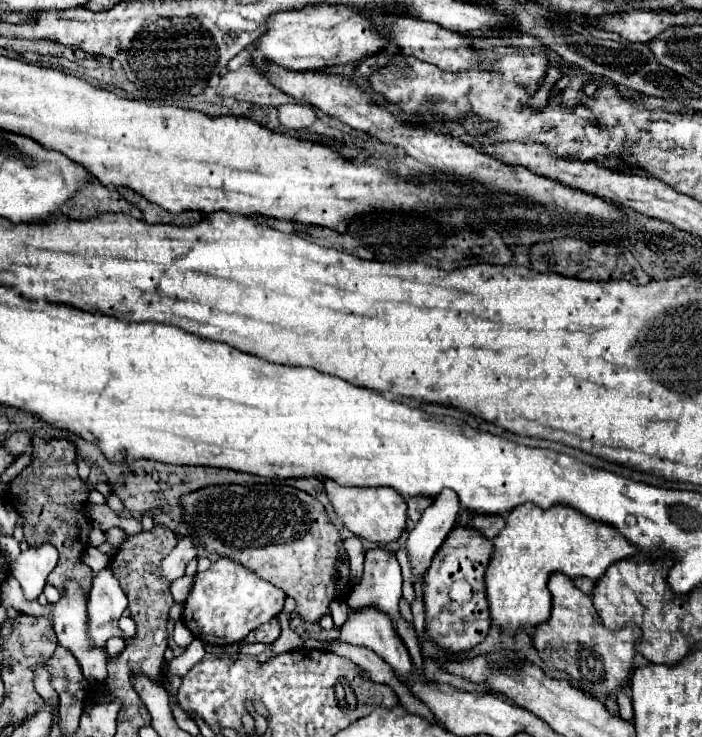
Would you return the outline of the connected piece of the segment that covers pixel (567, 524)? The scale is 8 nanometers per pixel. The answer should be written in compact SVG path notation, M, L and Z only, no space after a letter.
M520 504L514 510L506 514L506 526L504 530L494 538L494 552L490 556L490 562L484 572L484 584L486 584L486 598L488 598L488 610L490 620L500 628L500 644L502 654L510 656L514 652L514 638L528 626L534 628L536 624L544 624L550 618L550 590L548 590L548 578L554 572L562 572L568 578L590 578L598 580L604 576L608 566L612 566L618 560L634 556L638 550L626 542L626 538L616 532L612 526L594 522L574 508L568 506L552 506L548 510L542 510L534 504Z

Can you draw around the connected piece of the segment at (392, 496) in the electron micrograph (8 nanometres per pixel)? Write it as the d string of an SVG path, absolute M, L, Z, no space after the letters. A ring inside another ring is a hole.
M326 480L324 488L326 488L326 494L328 494L336 514L342 518L344 526L364 540L370 540L378 546L386 546L386 544L398 540L402 530L406 528L406 502L396 490L390 490L390 488L348 488L348 486L336 484L334 480Z

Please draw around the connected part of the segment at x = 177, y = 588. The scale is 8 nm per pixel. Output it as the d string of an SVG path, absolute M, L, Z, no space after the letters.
M182 576L180 580L174 580L170 586L174 602L184 602L190 592L190 586L192 586L192 576Z

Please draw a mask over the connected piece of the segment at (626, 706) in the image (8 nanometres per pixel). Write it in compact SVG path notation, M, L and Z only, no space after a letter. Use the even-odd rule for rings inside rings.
M620 694L618 696L618 706L620 706L620 718L622 720L632 720L632 702L630 702L630 696Z

